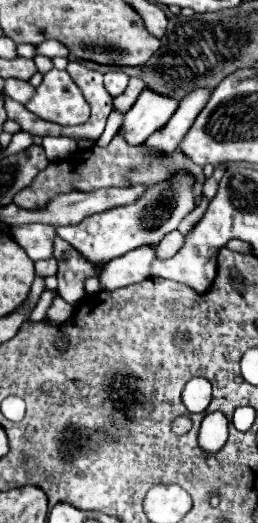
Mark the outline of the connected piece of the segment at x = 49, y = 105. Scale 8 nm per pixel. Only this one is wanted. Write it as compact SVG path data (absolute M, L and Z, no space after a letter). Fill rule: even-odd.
M56 68L44 74L42 84L24 106L42 120L64 126L84 124L90 118L90 108L80 88L66 70Z

